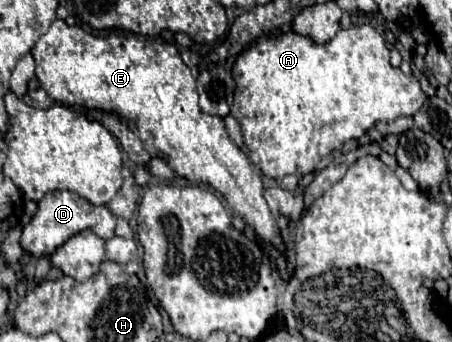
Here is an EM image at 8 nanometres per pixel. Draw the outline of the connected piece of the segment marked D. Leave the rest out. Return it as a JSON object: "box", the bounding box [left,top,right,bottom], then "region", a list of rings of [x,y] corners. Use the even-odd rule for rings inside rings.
{"box":[22,191,118,257],"region":[[[52,191],[48,195],[44,195],[42,201],[38,201],[38,211],[36,215],[32,217],[32,221],[24,227],[22,231],[22,247],[40,257],[40,255],[52,255],[60,245],[64,245],[70,237],[78,235],[80,231],[94,231],[98,237],[102,237],[104,241],[106,239],[112,239],[116,233],[116,223],[118,223],[118,217],[108,209],[108,207],[96,207],[92,205],[90,201],[82,199],[80,195],[72,193],[72,191]]]}

